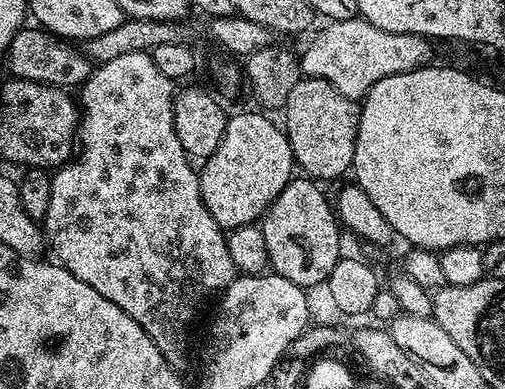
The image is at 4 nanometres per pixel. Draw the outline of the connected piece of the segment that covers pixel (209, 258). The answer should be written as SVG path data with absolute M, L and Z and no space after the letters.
M132 51L123 53L123 57L115 57L115 61L107 61L96 69L90 70L89 80L79 88L79 153L74 154L68 163L61 164L51 175L51 206L47 208L43 220L43 231L47 236L48 246L53 246L56 262L68 269L79 281L87 281L95 293L103 293L107 301L119 305L123 313L127 313L145 330L147 337L155 341L155 345L163 353L163 357L173 366L173 370L181 373L189 363L189 342L193 339L193 322L197 319L197 310L204 299L216 296L228 287L235 277L235 268L231 261L231 253L227 253L226 232L211 217L207 205L203 205L201 196L201 177L198 168L186 155L183 145L179 145L179 137L175 133L173 120L174 80L163 77L159 69L155 69L155 61L148 51Z

